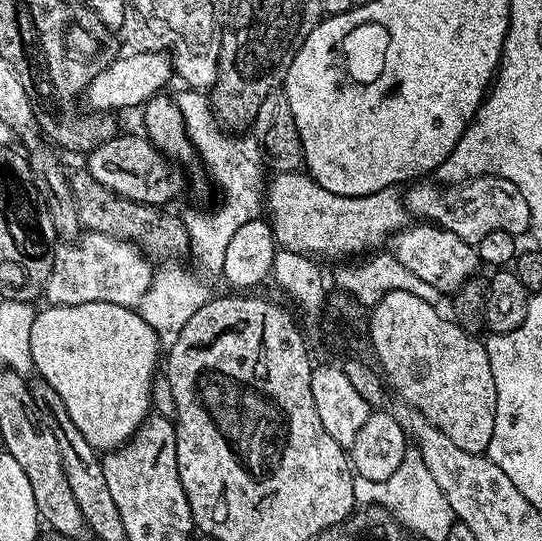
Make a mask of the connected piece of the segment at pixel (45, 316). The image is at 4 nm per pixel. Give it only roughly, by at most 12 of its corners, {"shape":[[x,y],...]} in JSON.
{"shape":[[49,305],[36,376],[98,451],[150,416],[155,331],[136,308]]}

